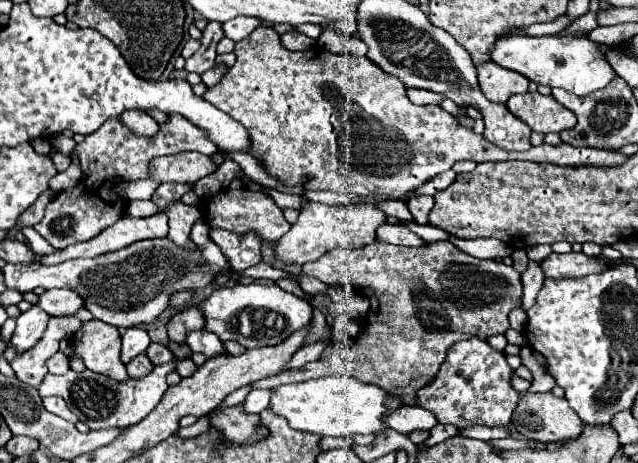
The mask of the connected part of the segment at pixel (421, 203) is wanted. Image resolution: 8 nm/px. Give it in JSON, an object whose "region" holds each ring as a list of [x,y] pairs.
{"region":[[[411,197],[411,201],[407,201],[407,209],[411,211],[419,225],[427,225],[427,217],[433,205],[435,205],[433,197]]]}

